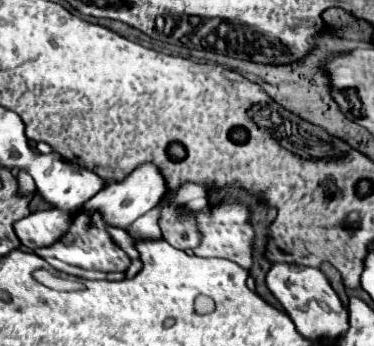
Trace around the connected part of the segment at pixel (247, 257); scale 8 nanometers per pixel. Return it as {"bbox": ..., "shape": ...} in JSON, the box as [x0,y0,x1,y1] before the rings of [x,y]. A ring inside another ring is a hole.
{"bbox":[193,199,254,269],"shape":[[[224,199],[218,207],[212,207],[210,215],[204,215],[198,211],[196,221],[202,231],[202,243],[196,247],[193,253],[198,257],[222,257],[228,261],[238,263],[244,269],[252,267],[252,243],[254,243],[254,231],[248,223],[248,207],[236,199]]]}

